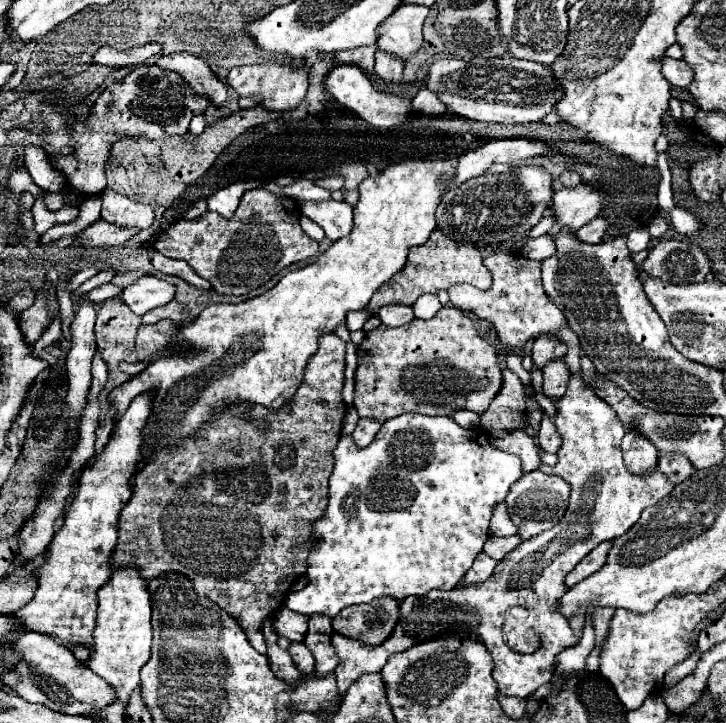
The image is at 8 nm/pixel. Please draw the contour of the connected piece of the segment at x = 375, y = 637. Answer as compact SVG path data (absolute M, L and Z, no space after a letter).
M386 596L370 604L344 608L344 612L332 618L332 628L334 632L356 638L364 644L382 644L394 630L396 622L398 602Z

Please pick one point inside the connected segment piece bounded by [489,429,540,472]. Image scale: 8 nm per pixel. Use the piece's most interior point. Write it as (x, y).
(518, 442)

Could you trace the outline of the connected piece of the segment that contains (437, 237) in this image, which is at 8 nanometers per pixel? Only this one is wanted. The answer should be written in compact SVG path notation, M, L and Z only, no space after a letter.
M434 230L428 238L426 244L422 246L414 246L408 254L408 262L404 266L404 270L400 270L398 274L394 274L386 284L382 284L375 292L367 310L371 314L377 312L386 304L404 304L404 306L412 306L412 302L426 292L436 294L438 290L446 290L454 284L472 284L476 288L490 288L492 278L490 272L486 270L486 266L482 264L482 254L478 252L478 248L474 244L466 244L466 242L456 242L450 236L444 236L444 232Z

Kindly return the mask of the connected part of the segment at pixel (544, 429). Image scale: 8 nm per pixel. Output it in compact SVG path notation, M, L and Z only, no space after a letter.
M544 416L540 422L540 432L538 432L538 442L540 442L540 450L542 452L558 452L560 448L560 436L556 432L554 420L550 416Z

